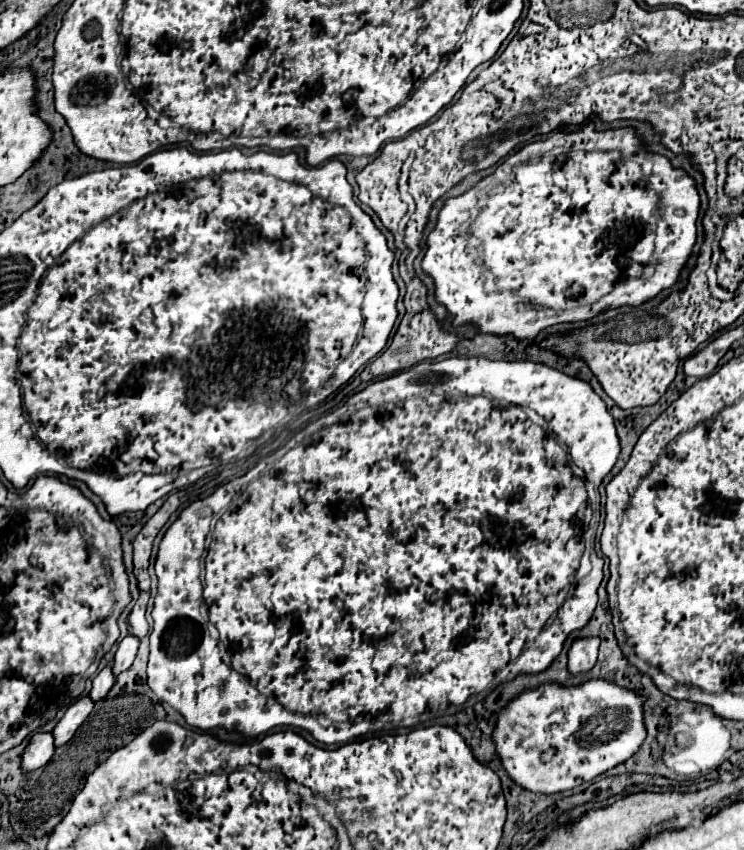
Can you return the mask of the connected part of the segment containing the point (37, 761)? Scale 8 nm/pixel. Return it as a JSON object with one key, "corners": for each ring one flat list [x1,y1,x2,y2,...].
{"corners":[[44,732,44,734,34,734,24,750,22,756,22,768,26,772,36,770,40,766,44,766,54,754,54,736,52,732]]}

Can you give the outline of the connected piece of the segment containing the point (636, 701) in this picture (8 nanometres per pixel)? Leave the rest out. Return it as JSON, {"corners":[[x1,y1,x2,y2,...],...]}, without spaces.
{"corners":[[590,678,576,686,544,682,538,688,526,688,500,710,492,742,504,770,518,786,540,794,564,792,624,764,640,750,646,740,644,702,646,698,642,694,626,686,616,686,614,680,606,678]]}

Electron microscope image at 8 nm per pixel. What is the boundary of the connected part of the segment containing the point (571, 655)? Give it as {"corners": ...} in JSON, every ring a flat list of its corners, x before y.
{"corners":[[588,636,588,638,576,638,568,650,568,670,572,674,586,672,594,666,594,660,598,656,598,646,600,640,598,636]]}

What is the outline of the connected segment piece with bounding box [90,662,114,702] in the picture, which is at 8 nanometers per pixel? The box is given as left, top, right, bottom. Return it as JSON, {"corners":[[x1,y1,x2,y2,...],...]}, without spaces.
{"corners":[[112,662,106,664,106,668,100,670,100,674,94,678,92,682,92,690,90,690,90,698,96,702,100,698,104,698,108,694,108,690,114,684,114,672,112,672]]}

